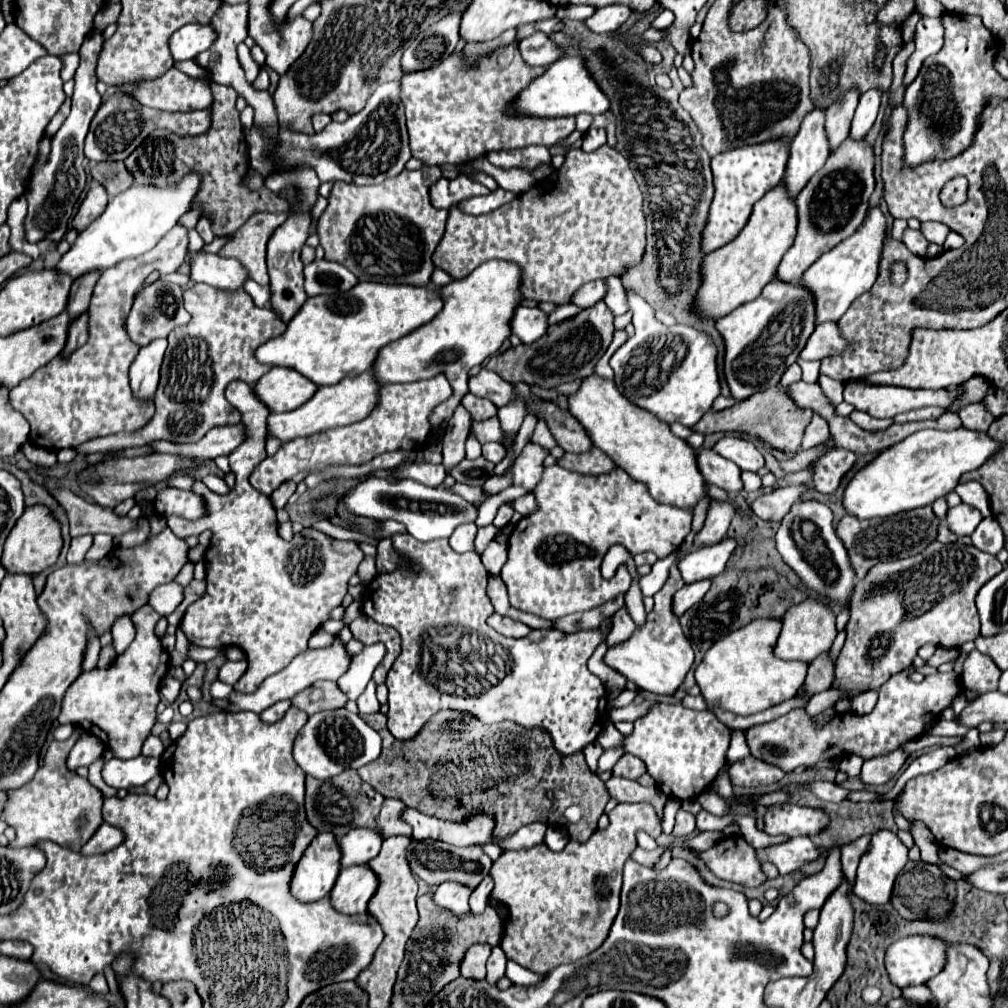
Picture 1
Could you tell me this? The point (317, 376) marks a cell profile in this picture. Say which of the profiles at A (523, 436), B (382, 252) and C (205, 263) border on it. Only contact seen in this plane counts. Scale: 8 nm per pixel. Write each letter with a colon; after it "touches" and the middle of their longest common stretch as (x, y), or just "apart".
A: apart
B: touches (394, 283)
C: apart

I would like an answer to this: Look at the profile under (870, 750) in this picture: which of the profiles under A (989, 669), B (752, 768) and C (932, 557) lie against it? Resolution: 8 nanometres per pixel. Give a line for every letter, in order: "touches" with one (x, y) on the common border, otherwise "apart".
A: touches (961, 682)
B: touches (768, 763)
C: touches (892, 676)

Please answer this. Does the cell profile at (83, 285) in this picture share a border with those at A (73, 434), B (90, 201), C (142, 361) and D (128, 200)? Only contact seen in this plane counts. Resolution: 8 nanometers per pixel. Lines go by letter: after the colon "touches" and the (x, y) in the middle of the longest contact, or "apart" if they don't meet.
A: touches (92, 292)
B: apart
C: apart
D: touches (86, 273)

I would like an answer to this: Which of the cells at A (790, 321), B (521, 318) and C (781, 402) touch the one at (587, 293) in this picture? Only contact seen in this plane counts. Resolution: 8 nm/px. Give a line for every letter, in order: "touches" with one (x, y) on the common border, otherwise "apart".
A: apart
B: apart
C: apart

